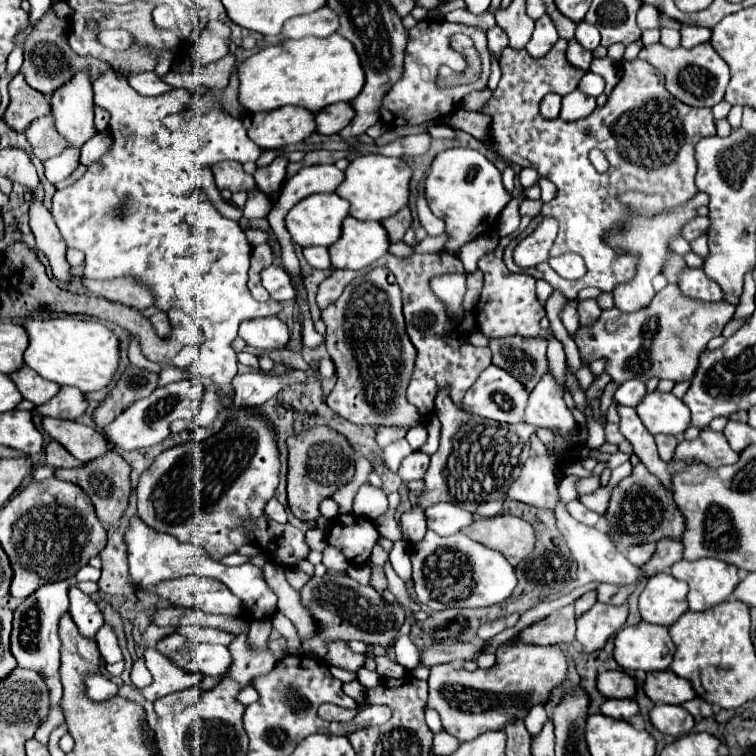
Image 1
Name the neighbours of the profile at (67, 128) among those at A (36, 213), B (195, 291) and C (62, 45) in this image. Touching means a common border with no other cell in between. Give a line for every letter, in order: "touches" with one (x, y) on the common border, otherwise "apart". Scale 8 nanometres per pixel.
A: apart
B: touches (93, 94)
C: touches (71, 77)

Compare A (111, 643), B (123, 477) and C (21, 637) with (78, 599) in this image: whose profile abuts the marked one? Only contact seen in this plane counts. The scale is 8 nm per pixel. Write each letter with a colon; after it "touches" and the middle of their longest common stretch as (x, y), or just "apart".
A: touches (97, 631)
B: apart
C: touches (67, 596)

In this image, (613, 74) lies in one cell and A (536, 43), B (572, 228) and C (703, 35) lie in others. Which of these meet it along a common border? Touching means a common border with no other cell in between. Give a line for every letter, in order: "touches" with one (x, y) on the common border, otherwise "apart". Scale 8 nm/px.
A: apart
B: touches (618, 80)
C: apart

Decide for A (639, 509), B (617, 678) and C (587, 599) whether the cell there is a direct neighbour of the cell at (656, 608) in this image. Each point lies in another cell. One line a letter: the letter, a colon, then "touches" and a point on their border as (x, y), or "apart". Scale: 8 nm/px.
A: apart
B: apart
C: apart

